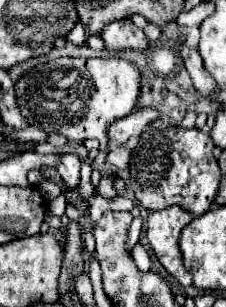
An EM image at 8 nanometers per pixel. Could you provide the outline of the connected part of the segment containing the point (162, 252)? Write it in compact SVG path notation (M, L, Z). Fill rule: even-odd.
M168 207L162 211L152 211L148 215L146 239L156 253L164 269L180 281L182 287L192 285L192 275L182 265L182 253L178 249L178 237L182 229L192 221L192 215L180 207Z

